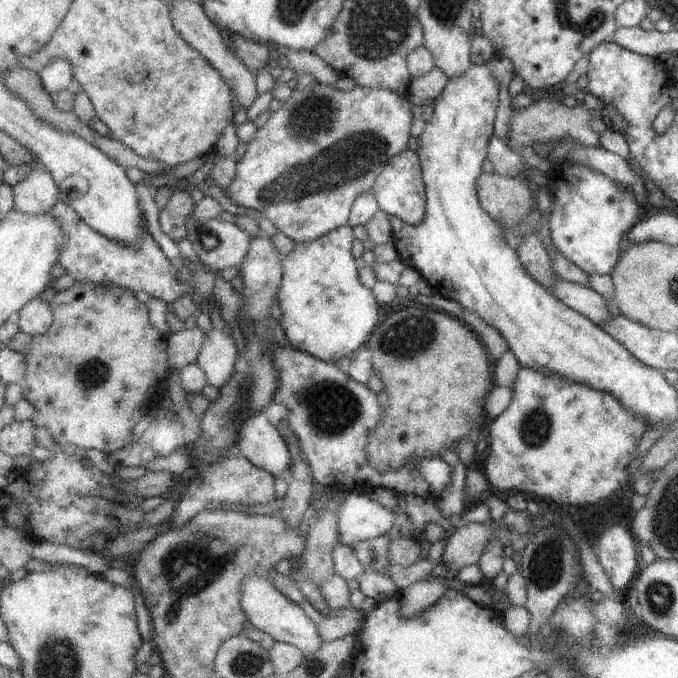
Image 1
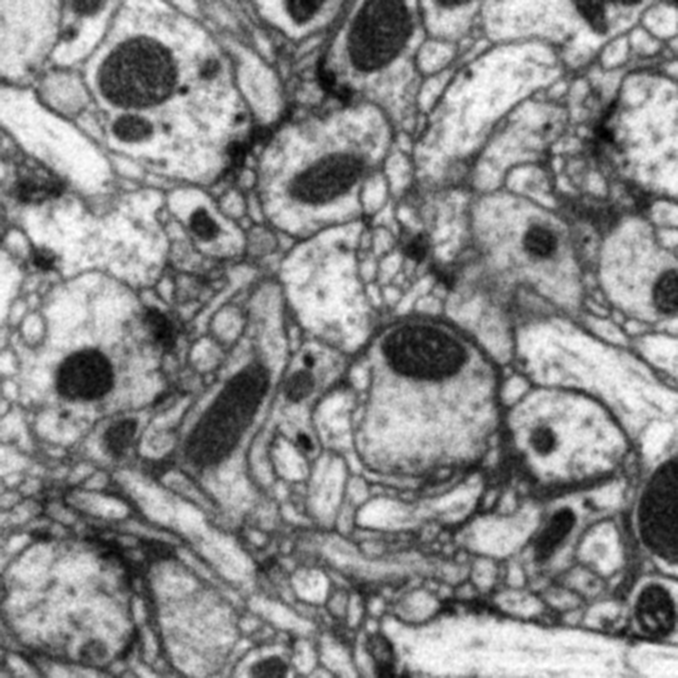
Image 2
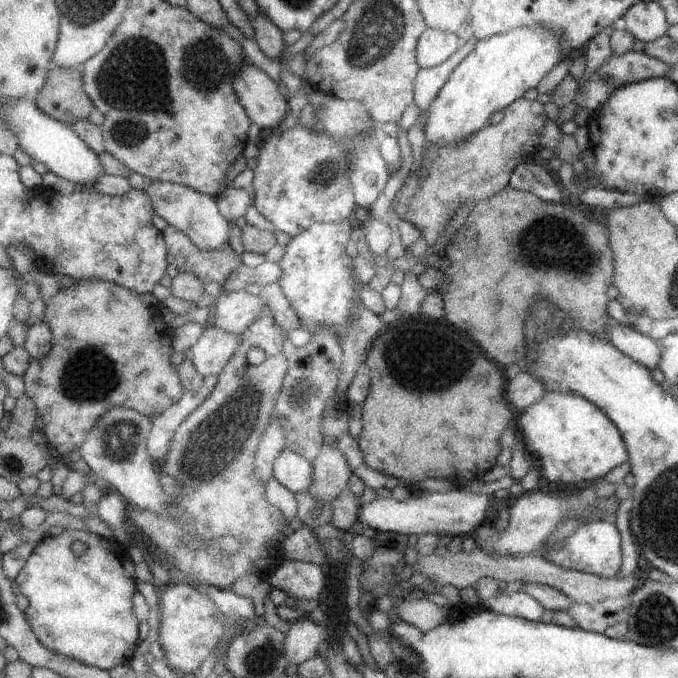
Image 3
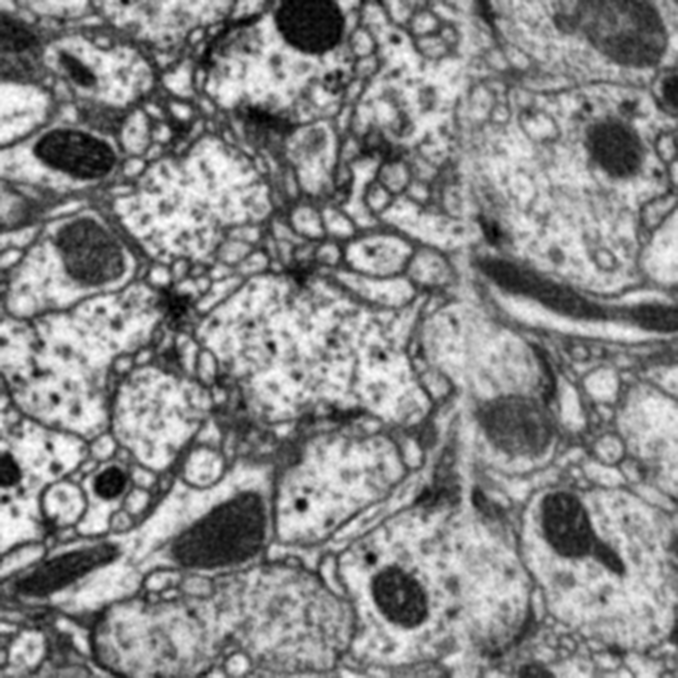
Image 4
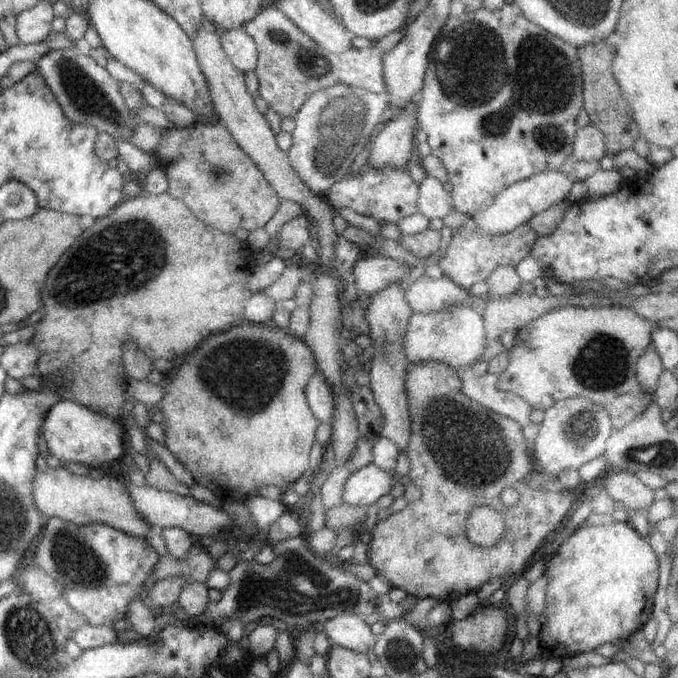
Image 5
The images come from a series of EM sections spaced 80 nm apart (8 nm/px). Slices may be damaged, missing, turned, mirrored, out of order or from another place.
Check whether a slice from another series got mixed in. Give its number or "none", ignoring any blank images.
4

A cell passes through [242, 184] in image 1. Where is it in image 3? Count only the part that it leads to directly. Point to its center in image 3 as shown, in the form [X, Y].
[302, 177]

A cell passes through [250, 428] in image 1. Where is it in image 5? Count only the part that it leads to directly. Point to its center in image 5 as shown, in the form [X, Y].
[366, 484]

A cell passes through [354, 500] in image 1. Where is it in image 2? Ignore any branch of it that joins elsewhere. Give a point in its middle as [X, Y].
[389, 514]

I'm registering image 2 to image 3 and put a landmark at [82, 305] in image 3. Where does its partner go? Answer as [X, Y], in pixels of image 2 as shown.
[77, 302]

